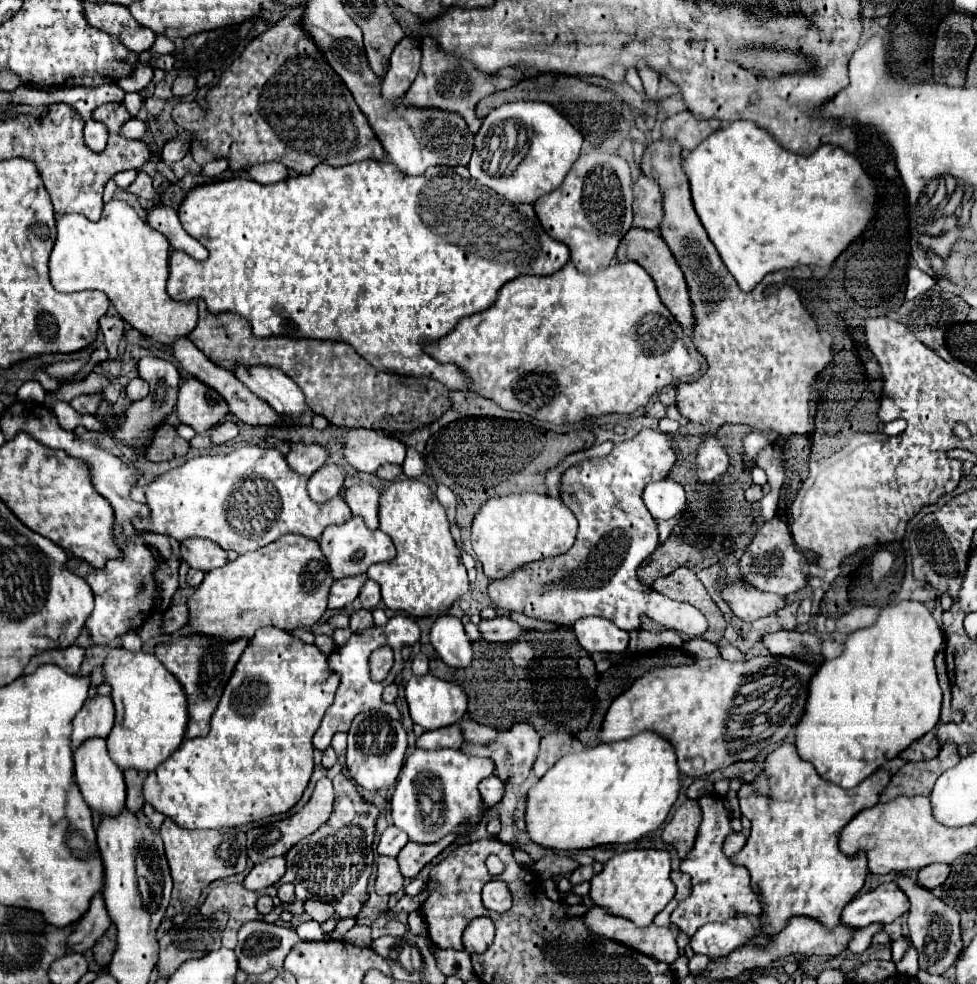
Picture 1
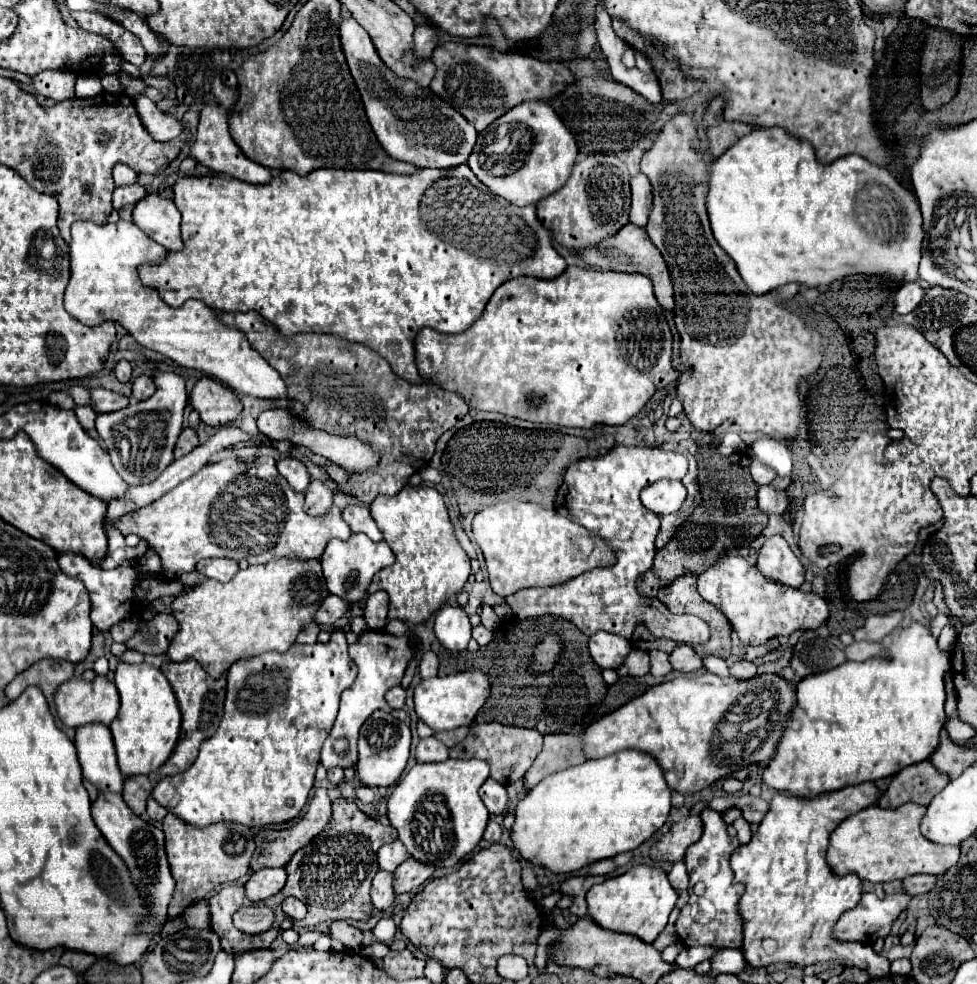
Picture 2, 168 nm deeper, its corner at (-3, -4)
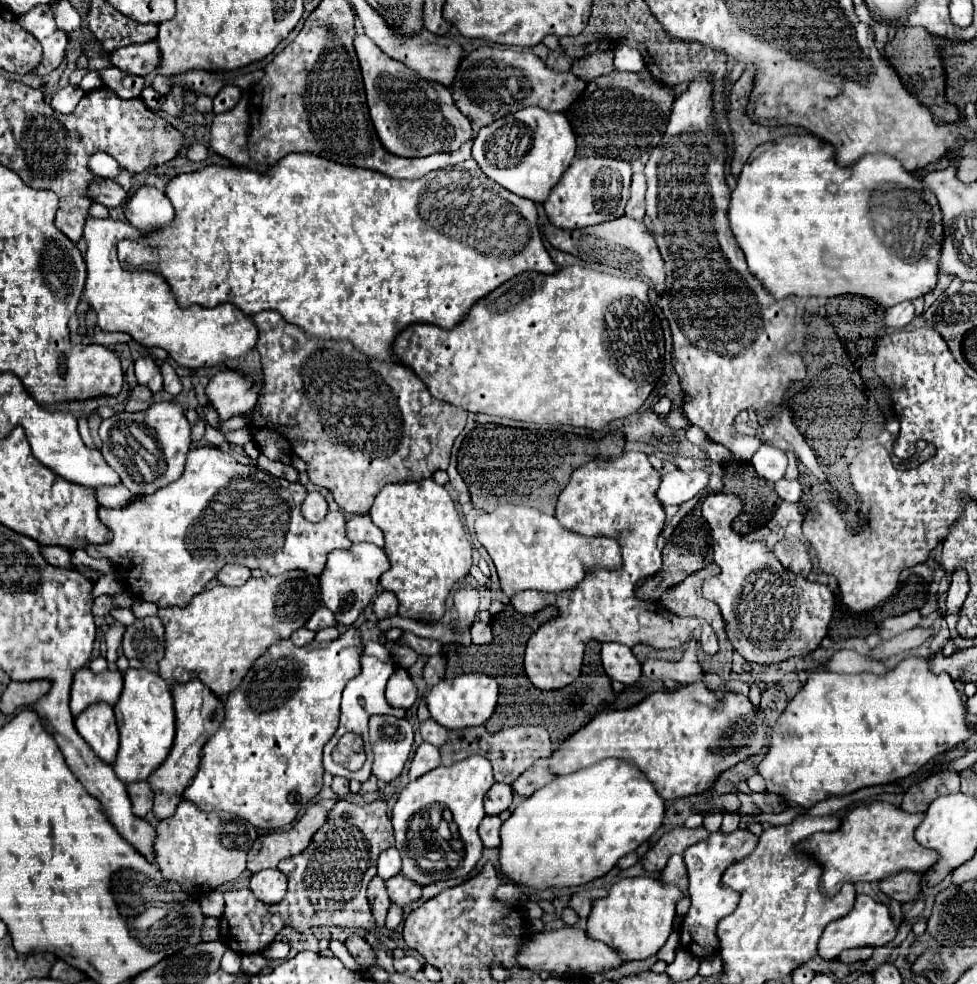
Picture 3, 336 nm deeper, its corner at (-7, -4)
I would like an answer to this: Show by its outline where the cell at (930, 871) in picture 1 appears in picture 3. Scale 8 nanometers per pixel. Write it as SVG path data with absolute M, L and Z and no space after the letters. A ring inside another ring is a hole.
M901 872L901 876L883 880L881 890L897 902L913 902L921 894L921 876L913 872Z

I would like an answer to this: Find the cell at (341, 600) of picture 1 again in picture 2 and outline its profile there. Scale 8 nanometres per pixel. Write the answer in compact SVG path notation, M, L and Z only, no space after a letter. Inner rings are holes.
M327 596L321 604L321 608L315 612L315 622L317 624L325 624L325 626L331 626L335 624L341 616L345 616L345 612L349 610L349 604L337 596Z

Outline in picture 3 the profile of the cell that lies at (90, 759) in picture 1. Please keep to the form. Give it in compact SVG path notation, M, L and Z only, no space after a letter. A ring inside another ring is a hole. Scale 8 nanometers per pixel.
M87 708L75 718L75 728L101 762L113 764L119 750L113 708Z

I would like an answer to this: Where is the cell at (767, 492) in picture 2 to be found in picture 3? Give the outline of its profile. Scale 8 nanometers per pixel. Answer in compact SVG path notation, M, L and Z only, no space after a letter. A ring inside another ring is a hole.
M779 480L775 482L775 492L785 502L797 502L801 498L801 484L797 480Z

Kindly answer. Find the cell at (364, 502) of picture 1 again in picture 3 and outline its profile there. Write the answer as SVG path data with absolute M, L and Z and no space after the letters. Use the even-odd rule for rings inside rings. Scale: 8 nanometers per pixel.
M367 514L349 518L347 536L351 542L373 542L377 546L383 546L383 532L371 522Z

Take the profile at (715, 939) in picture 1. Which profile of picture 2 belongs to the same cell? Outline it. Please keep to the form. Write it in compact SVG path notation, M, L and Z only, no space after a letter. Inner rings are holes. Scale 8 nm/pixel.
M697 946L697 948L683 948L679 952L679 956L675 958L675 964L679 968L693 968L695 964L703 962L703 960L709 960L717 950L711 948L711 946Z

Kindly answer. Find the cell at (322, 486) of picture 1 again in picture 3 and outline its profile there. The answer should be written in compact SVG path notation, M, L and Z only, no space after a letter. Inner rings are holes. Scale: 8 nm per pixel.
M309 492L307 498L305 498L305 502L303 502L303 506L301 506L301 512L303 512L303 516L309 522L323 520L325 514L327 514L327 510L329 510L327 502L325 502L325 498L319 492Z

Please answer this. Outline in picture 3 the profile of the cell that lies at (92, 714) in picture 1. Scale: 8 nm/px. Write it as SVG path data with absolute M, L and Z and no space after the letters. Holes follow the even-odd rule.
M87 666L77 672L71 688L71 714L79 716L83 710L87 710L93 704L105 702L109 706L115 706L123 690L123 676L119 672L103 672L93 674Z

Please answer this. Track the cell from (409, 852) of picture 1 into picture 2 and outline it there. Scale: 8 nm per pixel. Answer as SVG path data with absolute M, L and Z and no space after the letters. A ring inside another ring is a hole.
M407 858L403 864L397 866L397 870L393 872L393 888L397 894L405 894L411 890L417 890L419 886L423 886L431 876L433 876L435 868L421 864L413 858Z

